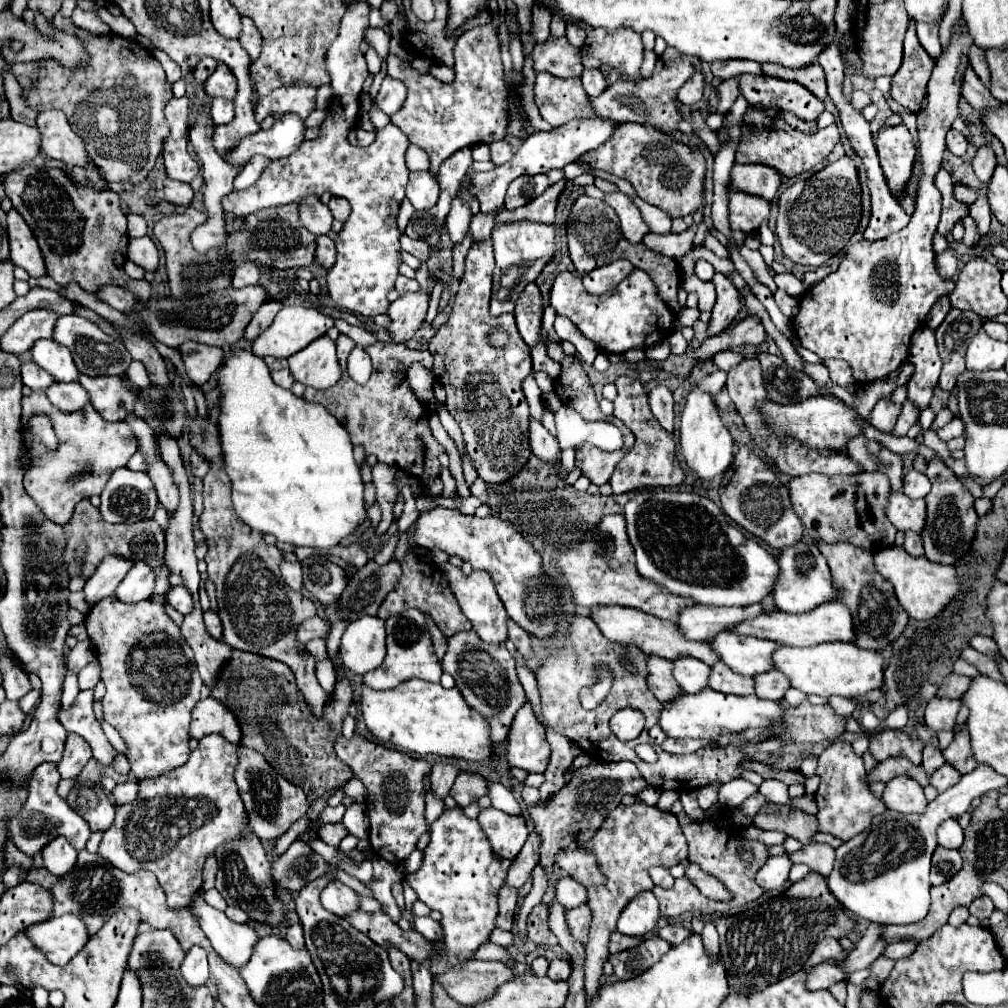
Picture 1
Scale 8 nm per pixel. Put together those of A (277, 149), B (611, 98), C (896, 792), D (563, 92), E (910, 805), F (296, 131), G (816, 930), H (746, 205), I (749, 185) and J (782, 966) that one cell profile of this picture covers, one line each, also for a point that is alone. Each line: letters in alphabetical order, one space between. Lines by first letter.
A F
B
C E
D
G J
H
I

